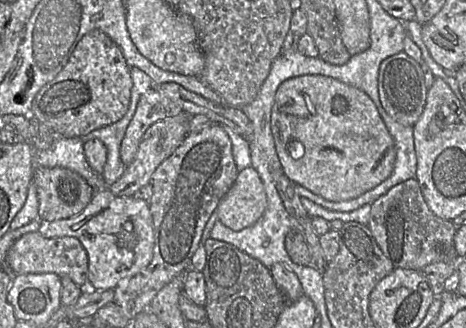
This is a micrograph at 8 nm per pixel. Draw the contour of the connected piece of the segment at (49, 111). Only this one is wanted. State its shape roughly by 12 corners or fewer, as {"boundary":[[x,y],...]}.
{"boundary":[[106,33],[80,39],[29,116],[83,137],[129,108],[130,67]]}

